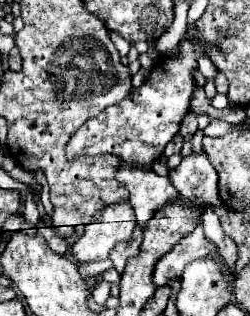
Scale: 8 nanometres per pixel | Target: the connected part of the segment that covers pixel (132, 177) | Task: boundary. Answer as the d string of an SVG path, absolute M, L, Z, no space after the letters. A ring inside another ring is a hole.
M127 163L117 171L117 181L129 191L129 203L139 227L145 227L161 205L179 197L167 177L159 177L151 169L135 169Z

